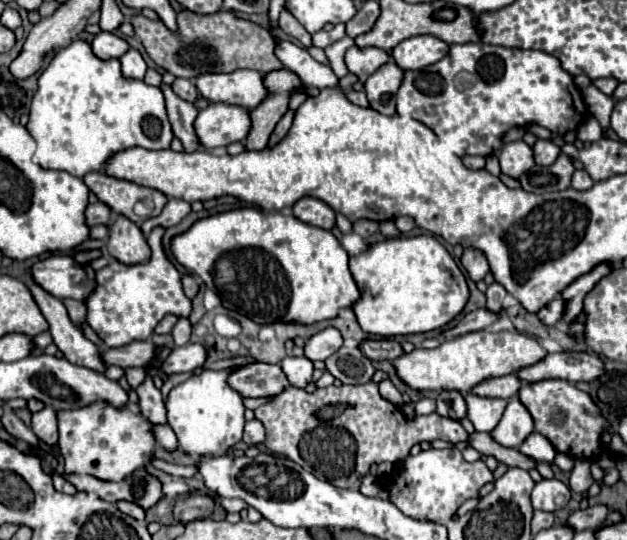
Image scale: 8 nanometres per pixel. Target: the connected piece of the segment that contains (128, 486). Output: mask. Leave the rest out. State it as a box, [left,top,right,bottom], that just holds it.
[64,468,164,510]

